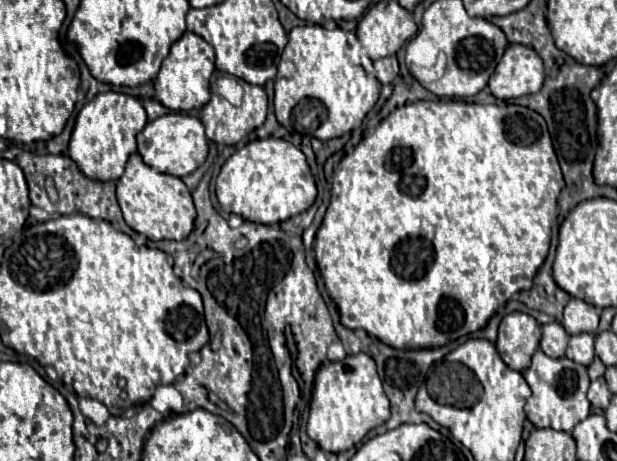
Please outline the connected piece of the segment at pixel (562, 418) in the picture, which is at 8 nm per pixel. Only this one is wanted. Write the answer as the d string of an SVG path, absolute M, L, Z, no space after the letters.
M541 350L535 352L531 366L523 372L529 388L531 388L531 398L525 404L525 414L527 420L535 428L553 428L553 430L563 430L571 432L573 426L589 416L589 400L587 400L587 388L589 388L589 376L587 368L579 366L577 362L571 362L569 358L549 358Z

